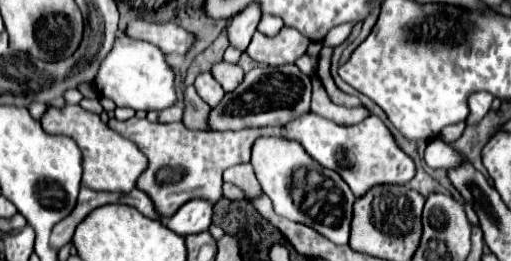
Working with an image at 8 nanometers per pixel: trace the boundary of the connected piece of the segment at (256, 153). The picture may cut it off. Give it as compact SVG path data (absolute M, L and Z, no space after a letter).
M261 137L255 141L253 149L251 149L251 165L255 169L255 177L257 181L261 183L261 189L263 193L273 201L273 209L277 215L289 219L289 221L299 221L307 227L313 227L317 233L325 235L329 241L337 243L337 245L347 245L349 243L349 229L351 229L351 203L355 201L355 197L351 195L351 191L343 189L341 191L341 197L343 197L343 203L341 205L325 205L325 203L317 203L317 199L321 199L319 191L323 191L321 187L317 187L315 191L305 191L309 185L303 185L301 187L301 195L293 199L293 193L291 193L291 181L293 177L299 173L299 171L317 171L317 173L323 173L325 169L307 155L307 151L301 147L301 143L297 141L287 141L283 137Z

